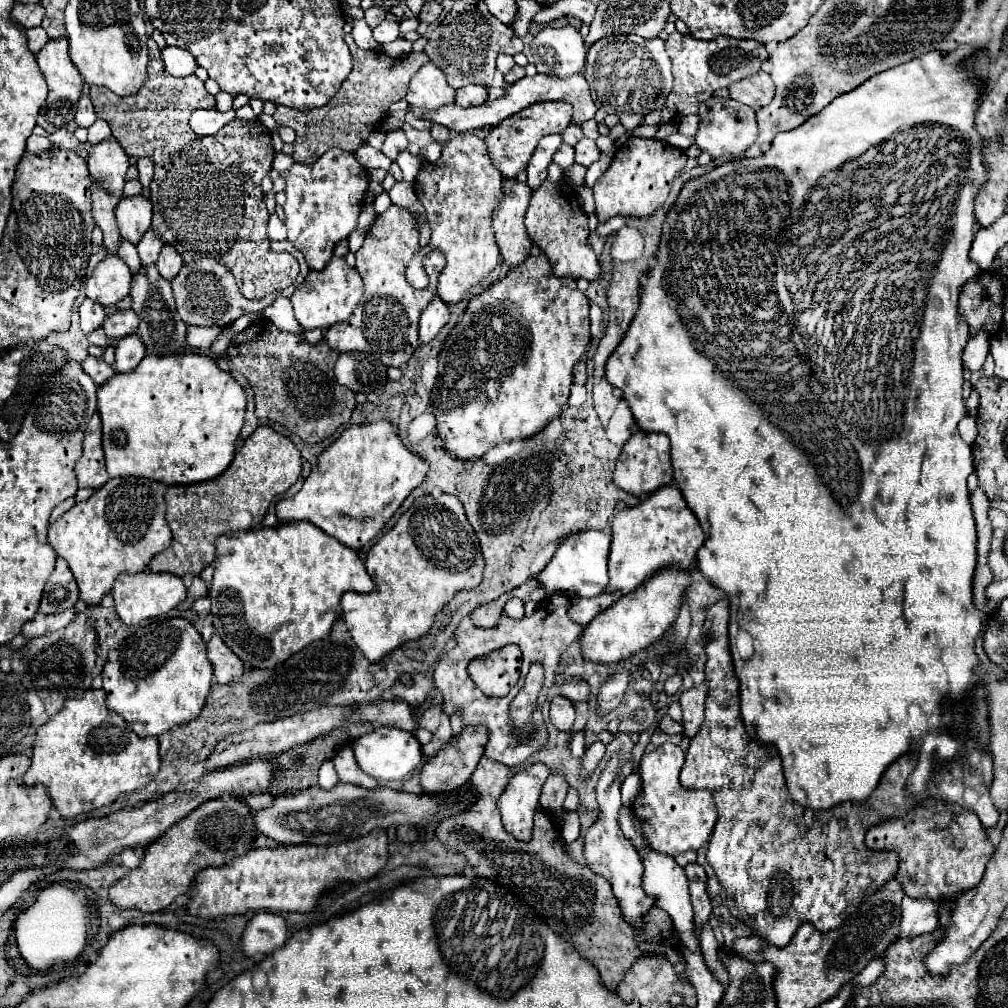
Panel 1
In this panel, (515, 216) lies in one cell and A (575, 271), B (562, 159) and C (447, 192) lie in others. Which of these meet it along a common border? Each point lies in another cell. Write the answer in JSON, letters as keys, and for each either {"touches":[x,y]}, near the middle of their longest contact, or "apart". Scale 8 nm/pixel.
{"A":{"touches":[524,222]},"B":"apart","C":{"touches":[491,219]}}

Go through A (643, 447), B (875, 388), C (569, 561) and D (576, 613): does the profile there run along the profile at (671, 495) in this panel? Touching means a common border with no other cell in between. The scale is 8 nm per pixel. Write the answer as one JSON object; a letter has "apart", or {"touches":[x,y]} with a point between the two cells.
{"A":{"touches":[657,489]},"B":{"touches":[696,519]},"C":{"touches":[607,558]},"D":{"touches":[612,592]}}

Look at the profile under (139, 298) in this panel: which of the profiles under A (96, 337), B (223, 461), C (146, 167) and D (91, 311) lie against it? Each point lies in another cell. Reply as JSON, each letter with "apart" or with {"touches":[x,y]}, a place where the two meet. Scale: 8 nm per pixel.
{"A":"apart","B":{"touches":[162,354]},"C":"apart","D":"apart"}

